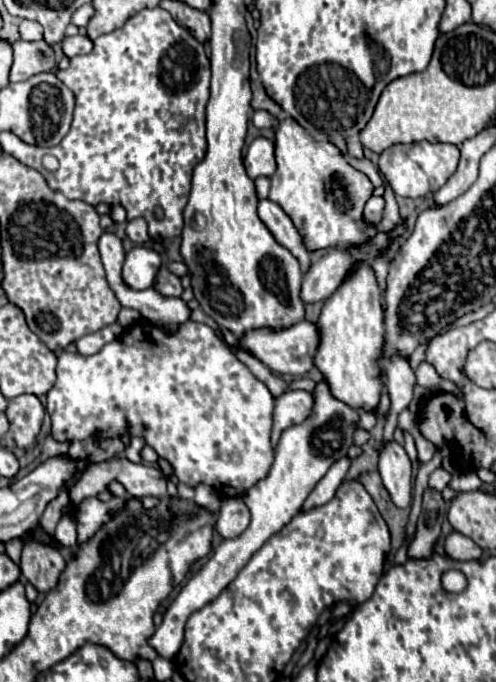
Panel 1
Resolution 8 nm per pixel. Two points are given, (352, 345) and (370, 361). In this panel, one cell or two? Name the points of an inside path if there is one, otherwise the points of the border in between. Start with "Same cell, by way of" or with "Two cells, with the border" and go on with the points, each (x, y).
Same cell, by way of (359, 357)

